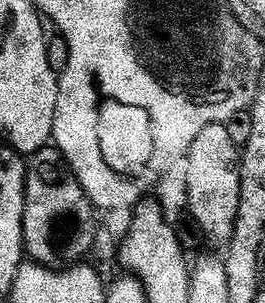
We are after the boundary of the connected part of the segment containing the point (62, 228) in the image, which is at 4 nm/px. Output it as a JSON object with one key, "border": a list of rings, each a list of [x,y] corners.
{"border":[[[50,146],[29,157],[22,238],[33,263],[41,264],[43,268],[62,270],[77,265],[81,256],[94,252],[94,239],[99,236],[100,224],[94,221],[96,211],[86,197],[86,191],[65,171],[62,173],[54,168],[57,164],[60,164],[59,153]]]}

